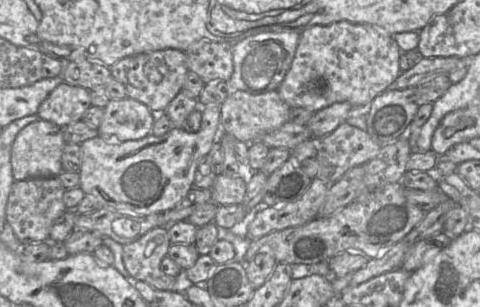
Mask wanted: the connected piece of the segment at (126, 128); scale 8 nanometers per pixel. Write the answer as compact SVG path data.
M128 97L110 100L97 130L107 141L140 140L151 134L155 119L156 114L139 101Z

